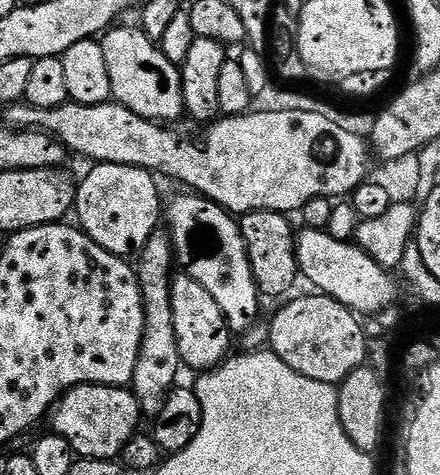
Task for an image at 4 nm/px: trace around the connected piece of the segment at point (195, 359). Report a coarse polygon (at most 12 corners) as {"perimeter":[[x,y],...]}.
{"perimeter":[[184,274],[170,306],[180,363],[212,370],[231,333],[215,298]]}

